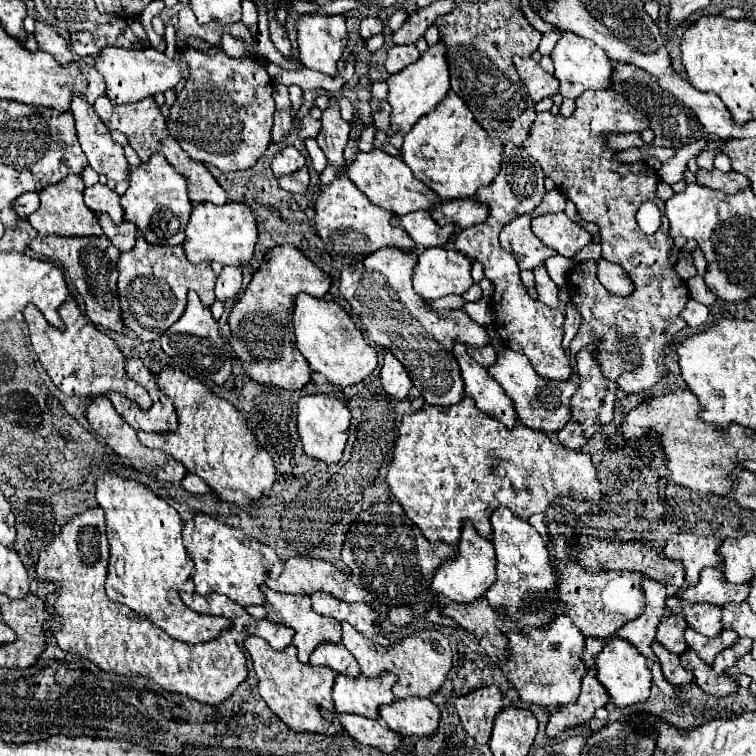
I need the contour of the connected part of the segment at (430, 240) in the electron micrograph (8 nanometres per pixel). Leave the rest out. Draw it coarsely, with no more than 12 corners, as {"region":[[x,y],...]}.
{"region":[[428,210],[396,216],[418,246],[442,246],[454,232]]}

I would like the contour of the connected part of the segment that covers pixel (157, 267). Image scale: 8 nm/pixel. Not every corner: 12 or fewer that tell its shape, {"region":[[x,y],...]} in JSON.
{"region":[[148,244],[120,254],[126,330],[148,342],[184,312],[186,294],[214,296],[210,262],[182,246]]}

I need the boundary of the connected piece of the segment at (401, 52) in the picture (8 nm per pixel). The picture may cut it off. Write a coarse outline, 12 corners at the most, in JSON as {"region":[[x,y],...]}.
{"region":[[414,44],[388,50],[386,72],[396,74],[416,62],[420,52]]}

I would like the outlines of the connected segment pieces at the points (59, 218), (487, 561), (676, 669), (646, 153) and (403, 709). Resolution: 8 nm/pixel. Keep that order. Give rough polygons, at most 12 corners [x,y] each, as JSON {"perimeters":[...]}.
{"perimeters":[[[72,174],[40,190],[28,222],[42,236],[100,236]],[[466,520],[458,552],[432,578],[454,602],[496,580],[492,542]],[[652,642],[670,684],[692,682],[692,672],[680,666],[680,656],[668,654],[664,646]],[[649,147],[641,149],[642,160],[649,156],[666,162],[676,148]],[[430,698],[380,706],[380,718],[402,736],[428,736],[440,710]]]}

